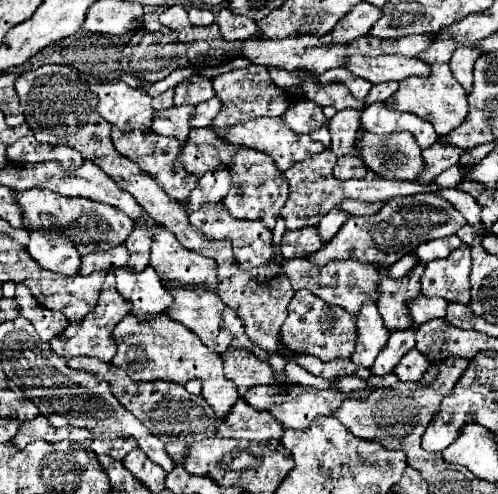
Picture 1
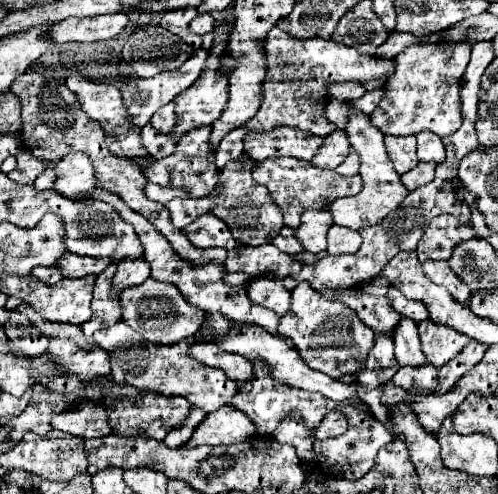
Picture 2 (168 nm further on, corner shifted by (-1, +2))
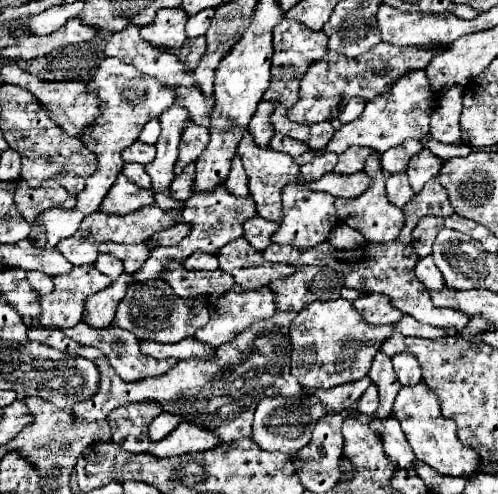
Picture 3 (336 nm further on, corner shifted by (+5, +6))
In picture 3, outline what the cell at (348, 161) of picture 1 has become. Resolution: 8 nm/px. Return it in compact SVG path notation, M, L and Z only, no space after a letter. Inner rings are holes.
M349 147L345 153L339 155L339 161L335 165L335 173L355 173L355 171L361 171L361 165L365 163L365 157L369 157L369 149L365 147Z

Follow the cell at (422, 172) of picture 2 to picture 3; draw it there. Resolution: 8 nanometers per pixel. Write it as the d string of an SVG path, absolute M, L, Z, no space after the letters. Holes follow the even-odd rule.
M393 173L393 175L389 175L389 179L387 179L387 193L389 193L389 201L393 201L393 205L403 207L413 197L413 187L409 185L407 173Z

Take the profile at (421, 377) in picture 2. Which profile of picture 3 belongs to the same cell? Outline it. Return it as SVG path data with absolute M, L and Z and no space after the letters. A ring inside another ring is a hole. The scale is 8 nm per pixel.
M425 381L417 383L417 385L409 385L409 387L401 387L395 399L395 417L401 421L401 429L409 441L409 445L413 447L415 455L425 461L427 465L431 465L433 469L437 469L441 475L453 475L453 477L463 477L475 471L475 467L479 465L481 457L479 453L469 447L463 445L457 437L457 425L453 419L445 419L441 415L441 407L439 407L439 397L437 393L433 393Z

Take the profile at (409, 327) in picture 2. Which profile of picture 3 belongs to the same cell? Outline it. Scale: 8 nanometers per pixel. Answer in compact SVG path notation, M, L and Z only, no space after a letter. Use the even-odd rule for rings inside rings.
M409 353L395 355L393 357L393 367L395 367L397 379L401 381L401 385L415 385L417 381L421 381L419 361L415 357L411 357Z

